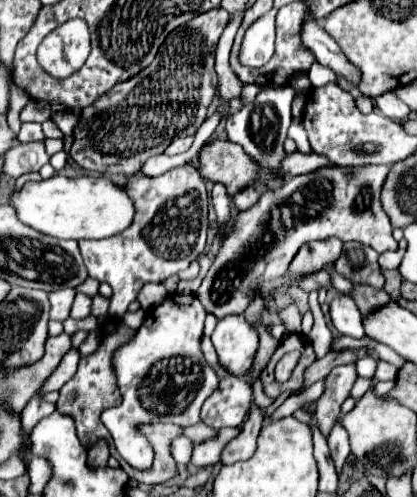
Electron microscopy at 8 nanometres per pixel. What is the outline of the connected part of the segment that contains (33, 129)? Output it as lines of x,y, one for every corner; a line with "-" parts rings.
21,123
21,133
19,133
19,141
43,141
45,135
41,131
41,123

